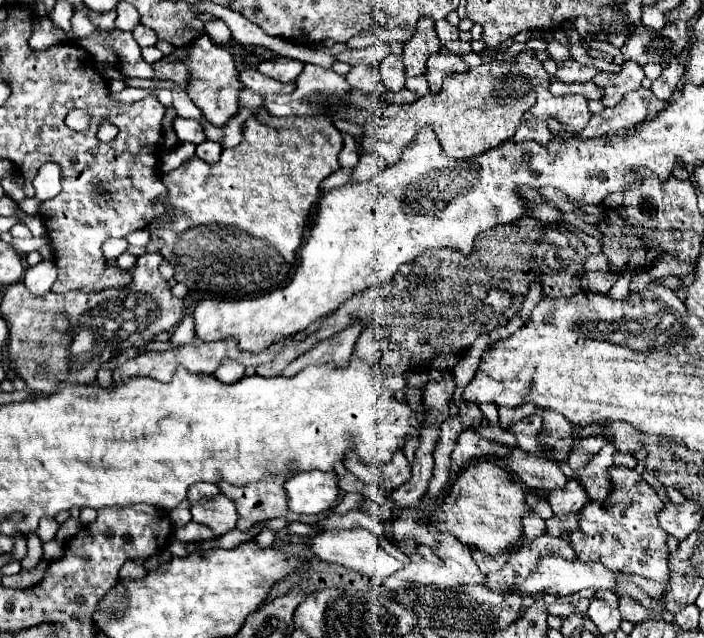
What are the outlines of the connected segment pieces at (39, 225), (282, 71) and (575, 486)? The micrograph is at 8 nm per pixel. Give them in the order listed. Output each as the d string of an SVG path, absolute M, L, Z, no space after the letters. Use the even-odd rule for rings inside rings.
M25 214L22 216L22 221L30 228L30 232L32 232L34 238L42 238L46 233L46 226L44 226L41 216L30 216Z
M270 58L270 60L264 60L256 66L262 74L274 78L274 80L280 80L280 82L294 82L298 78L298 74L302 72L304 64L298 62L298 60L292 60L292 58Z
M568 480L566 490L552 490L550 494L546 494L552 510L556 516L566 516L570 512L580 512L582 506L586 506L586 502L590 500L582 482L578 480Z

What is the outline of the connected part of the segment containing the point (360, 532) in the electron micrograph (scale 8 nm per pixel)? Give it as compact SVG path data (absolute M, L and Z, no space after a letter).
M354 528L354 530L326 530L326 532L320 532L318 536L314 536L312 540L312 546L310 546L312 554L318 556L320 560L324 562L330 562L330 564L340 564L340 566L346 566L350 570L356 570L368 578L374 578L378 576L380 578L386 578L390 574L394 574L396 570L402 568L402 562L398 562L396 558L388 556L384 552L384 548L380 546L380 542L376 540L376 536L372 532L368 532L366 528Z

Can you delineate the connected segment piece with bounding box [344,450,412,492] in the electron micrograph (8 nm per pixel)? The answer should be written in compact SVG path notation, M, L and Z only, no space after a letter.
M402 450L398 454L394 454L394 458L390 462L386 462L386 464L374 464L374 466L366 466L354 454L348 454L344 466L360 482L372 484L372 486L380 486L380 488L384 486L384 488L388 488L388 492L394 492L396 488L400 488L402 484L406 484L410 480L410 476L412 476L410 464L404 458Z

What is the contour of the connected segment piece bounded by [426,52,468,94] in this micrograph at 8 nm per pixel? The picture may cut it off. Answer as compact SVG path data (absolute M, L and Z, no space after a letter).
M432 54L426 62L426 80L430 84L430 92L438 94L438 90L442 90L442 82L446 76L456 74L456 72L466 72L468 66L460 56L454 54Z

